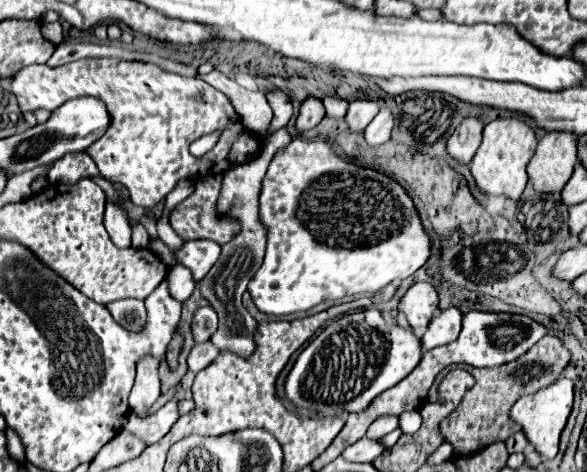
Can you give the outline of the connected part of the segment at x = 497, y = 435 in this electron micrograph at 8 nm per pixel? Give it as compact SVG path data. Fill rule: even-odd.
M544 336L536 346L532 346L524 356L518 360L504 364L504 366L494 366L494 368L472 368L472 366L460 366L466 372L472 372L476 384L464 394L462 402L442 420L440 432L454 446L456 456L466 456L480 452L492 442L504 440L510 434L520 430L520 424L510 420L510 408L512 404L524 396L538 392L560 376L560 372L568 366L570 362L570 352L564 348L564 342L556 336Z

